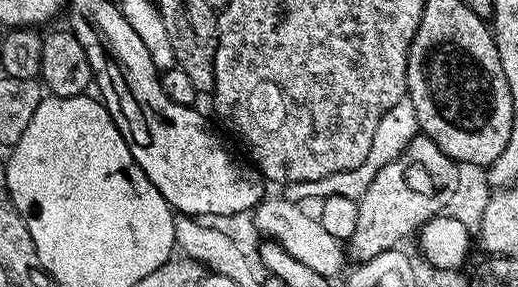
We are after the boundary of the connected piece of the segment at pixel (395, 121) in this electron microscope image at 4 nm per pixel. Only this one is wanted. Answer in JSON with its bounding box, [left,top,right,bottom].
[286,96,420,203]

